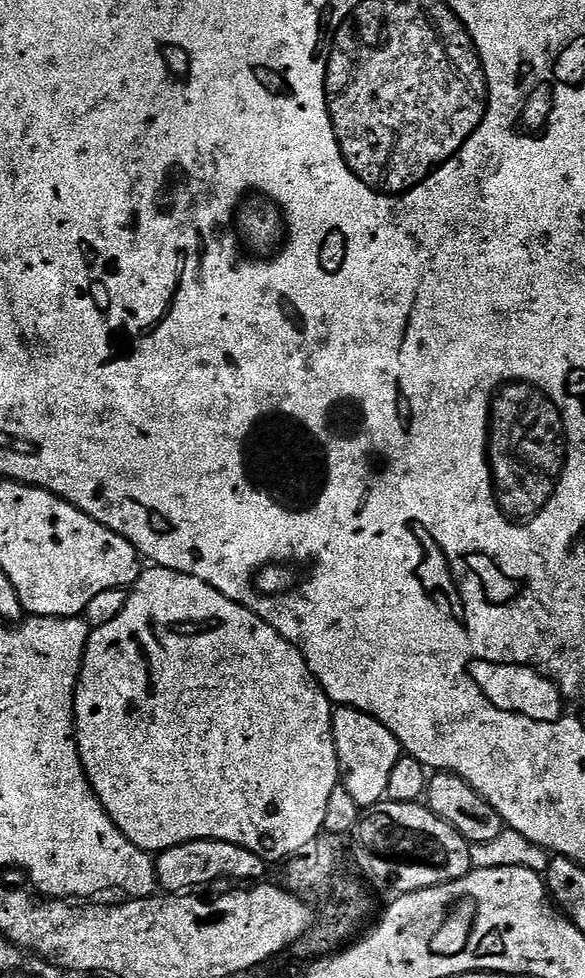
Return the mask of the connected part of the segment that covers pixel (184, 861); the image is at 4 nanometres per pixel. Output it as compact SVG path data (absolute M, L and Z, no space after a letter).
M191 840L168 848L155 857L156 883L165 893L188 894L200 890L203 884L212 884L219 876L233 876L240 882L256 882L266 867L264 857L225 840Z

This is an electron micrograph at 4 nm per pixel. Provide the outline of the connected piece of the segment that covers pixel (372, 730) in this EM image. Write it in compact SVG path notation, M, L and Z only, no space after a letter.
M337 707L332 713L332 733L336 743L336 753L340 759L342 786L350 790L354 802L361 810L371 810L388 795L390 773L394 762L402 755L400 743L370 714L353 708Z

